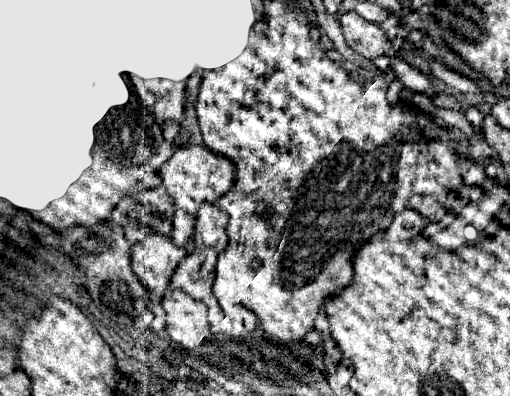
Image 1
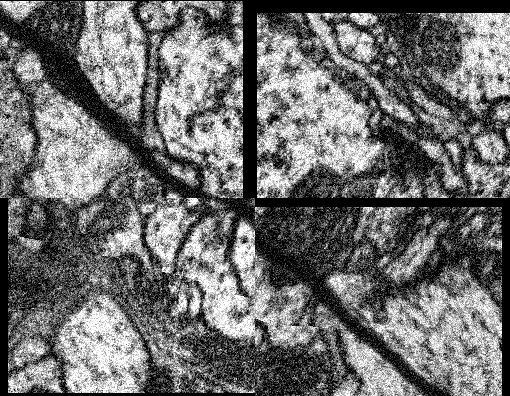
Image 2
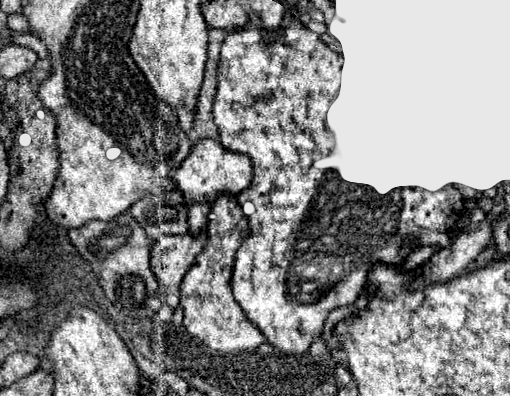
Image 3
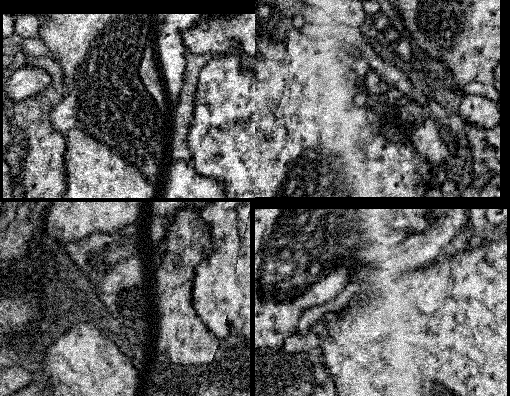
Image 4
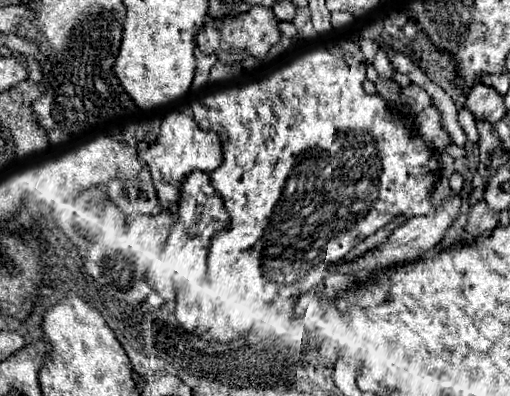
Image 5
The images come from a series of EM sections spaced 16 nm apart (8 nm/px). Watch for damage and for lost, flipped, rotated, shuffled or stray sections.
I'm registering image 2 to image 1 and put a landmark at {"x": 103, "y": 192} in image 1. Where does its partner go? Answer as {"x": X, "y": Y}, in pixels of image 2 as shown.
{"x": 98, "y": 168}

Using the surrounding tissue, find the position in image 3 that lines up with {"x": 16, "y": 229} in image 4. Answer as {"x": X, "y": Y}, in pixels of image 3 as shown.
{"x": 19, "y": 215}

